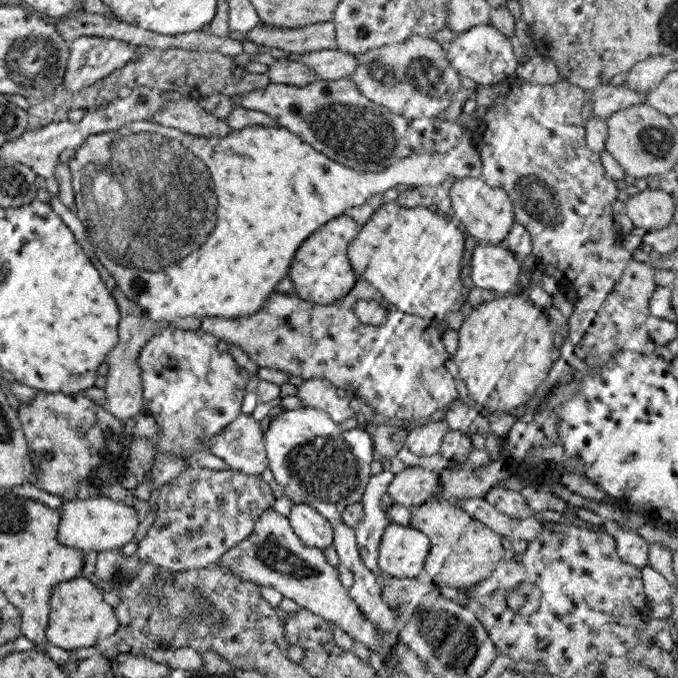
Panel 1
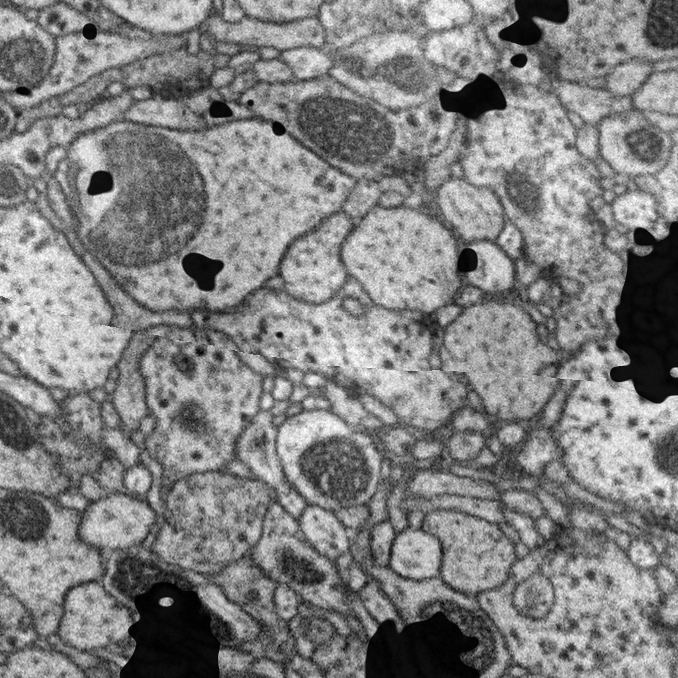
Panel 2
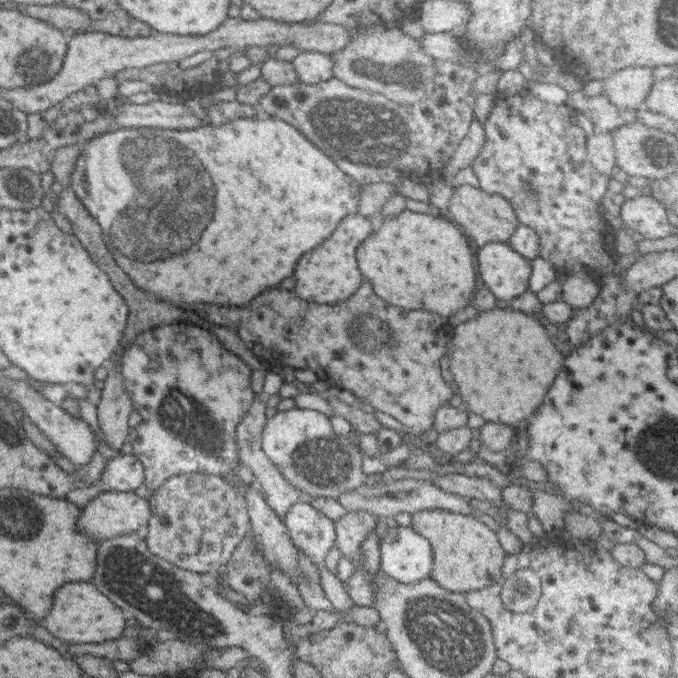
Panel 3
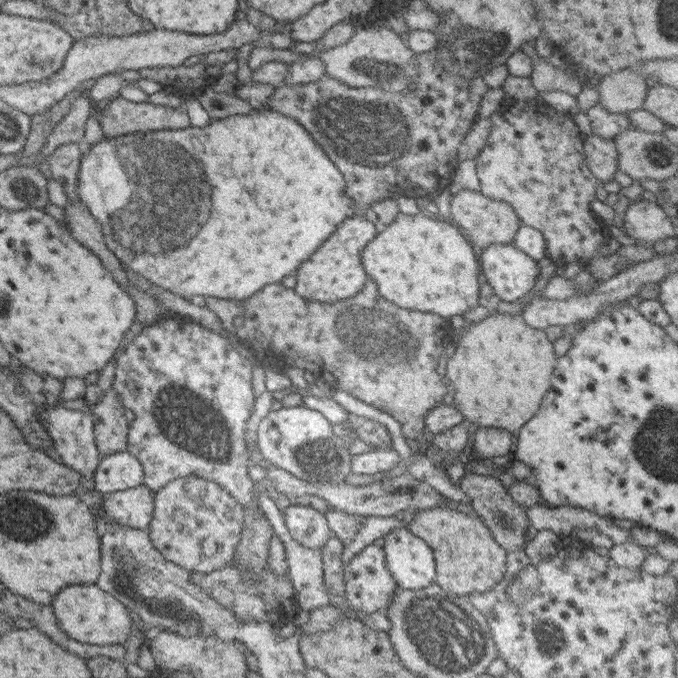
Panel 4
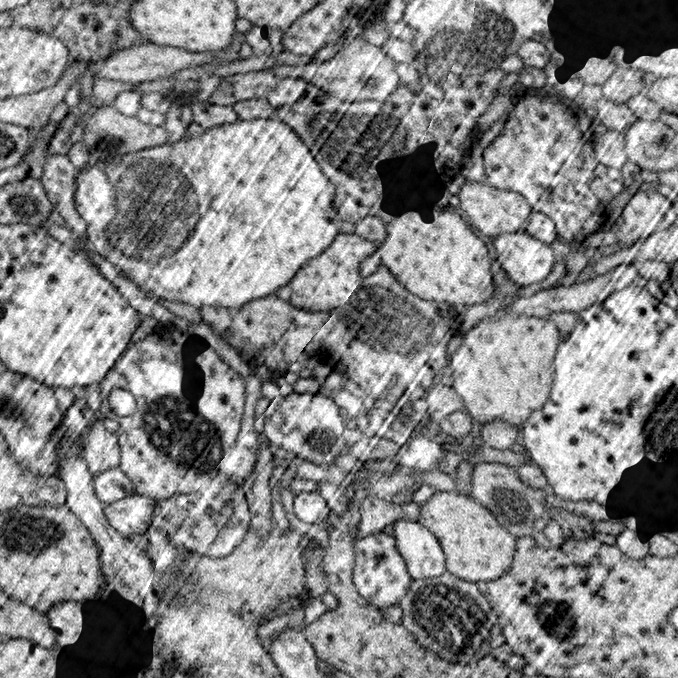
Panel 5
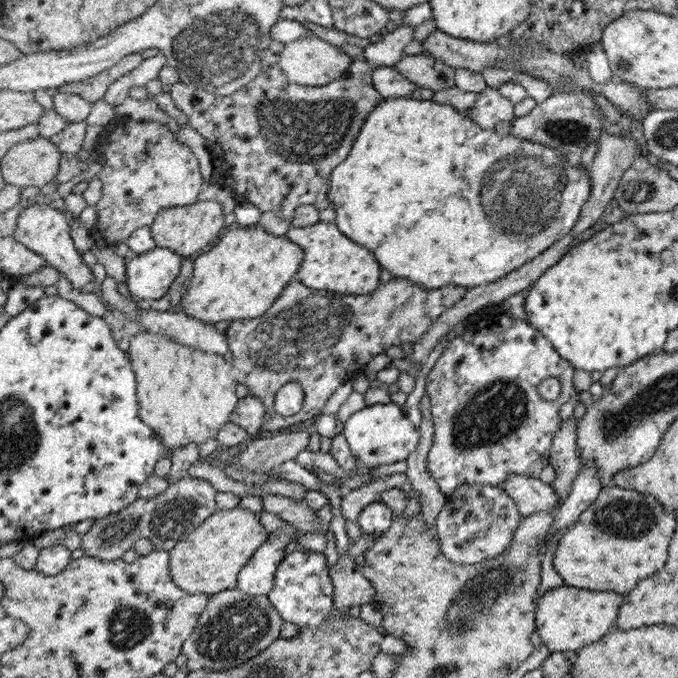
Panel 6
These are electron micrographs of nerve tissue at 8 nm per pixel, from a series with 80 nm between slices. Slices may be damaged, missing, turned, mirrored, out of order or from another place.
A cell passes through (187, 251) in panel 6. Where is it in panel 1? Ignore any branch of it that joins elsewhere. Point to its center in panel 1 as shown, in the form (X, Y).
(485, 211)

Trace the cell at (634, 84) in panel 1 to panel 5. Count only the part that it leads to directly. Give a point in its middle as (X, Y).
(625, 82)

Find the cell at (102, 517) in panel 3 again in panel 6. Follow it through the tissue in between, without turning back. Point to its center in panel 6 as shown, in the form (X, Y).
(531, 495)

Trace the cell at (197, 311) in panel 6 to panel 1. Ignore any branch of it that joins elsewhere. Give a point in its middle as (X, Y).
(411, 256)

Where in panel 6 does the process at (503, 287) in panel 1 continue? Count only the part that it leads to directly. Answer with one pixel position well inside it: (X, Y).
(150, 275)

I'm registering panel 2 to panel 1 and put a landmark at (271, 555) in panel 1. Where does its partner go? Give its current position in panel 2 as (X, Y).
(283, 557)

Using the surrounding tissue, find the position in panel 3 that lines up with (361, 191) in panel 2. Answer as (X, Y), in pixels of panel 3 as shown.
(373, 193)

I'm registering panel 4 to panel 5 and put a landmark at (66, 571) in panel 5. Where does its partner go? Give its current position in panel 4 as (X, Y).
(73, 557)

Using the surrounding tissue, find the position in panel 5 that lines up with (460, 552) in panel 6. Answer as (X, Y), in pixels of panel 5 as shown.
(224, 538)

